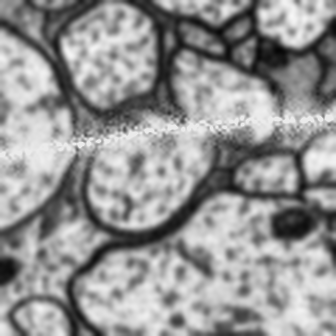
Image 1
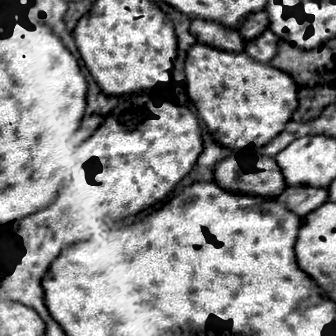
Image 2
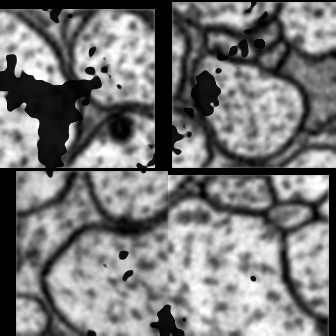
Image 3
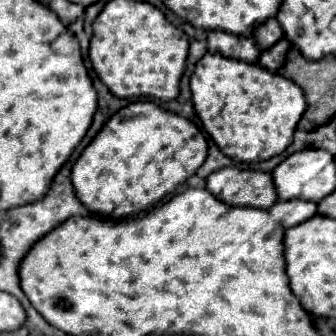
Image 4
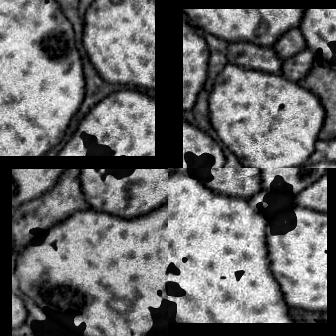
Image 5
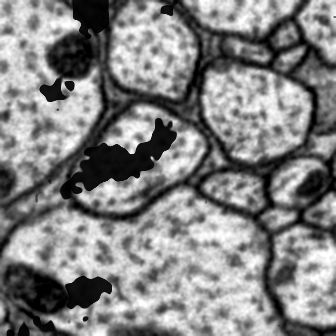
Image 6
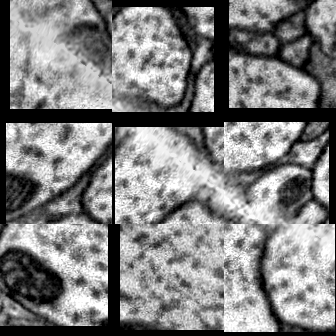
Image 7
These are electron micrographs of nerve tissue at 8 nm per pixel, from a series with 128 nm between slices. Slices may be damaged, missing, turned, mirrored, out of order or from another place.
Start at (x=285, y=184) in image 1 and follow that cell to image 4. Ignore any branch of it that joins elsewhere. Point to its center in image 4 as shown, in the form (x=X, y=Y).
(x=239, y=188)

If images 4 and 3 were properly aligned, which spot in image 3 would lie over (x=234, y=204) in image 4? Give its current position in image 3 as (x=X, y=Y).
(x=226, y=211)

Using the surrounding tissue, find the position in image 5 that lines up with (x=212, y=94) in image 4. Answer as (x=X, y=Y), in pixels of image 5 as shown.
(x=227, y=103)

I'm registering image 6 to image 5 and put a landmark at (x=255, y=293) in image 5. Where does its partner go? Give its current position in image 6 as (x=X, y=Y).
(x=265, y=306)

